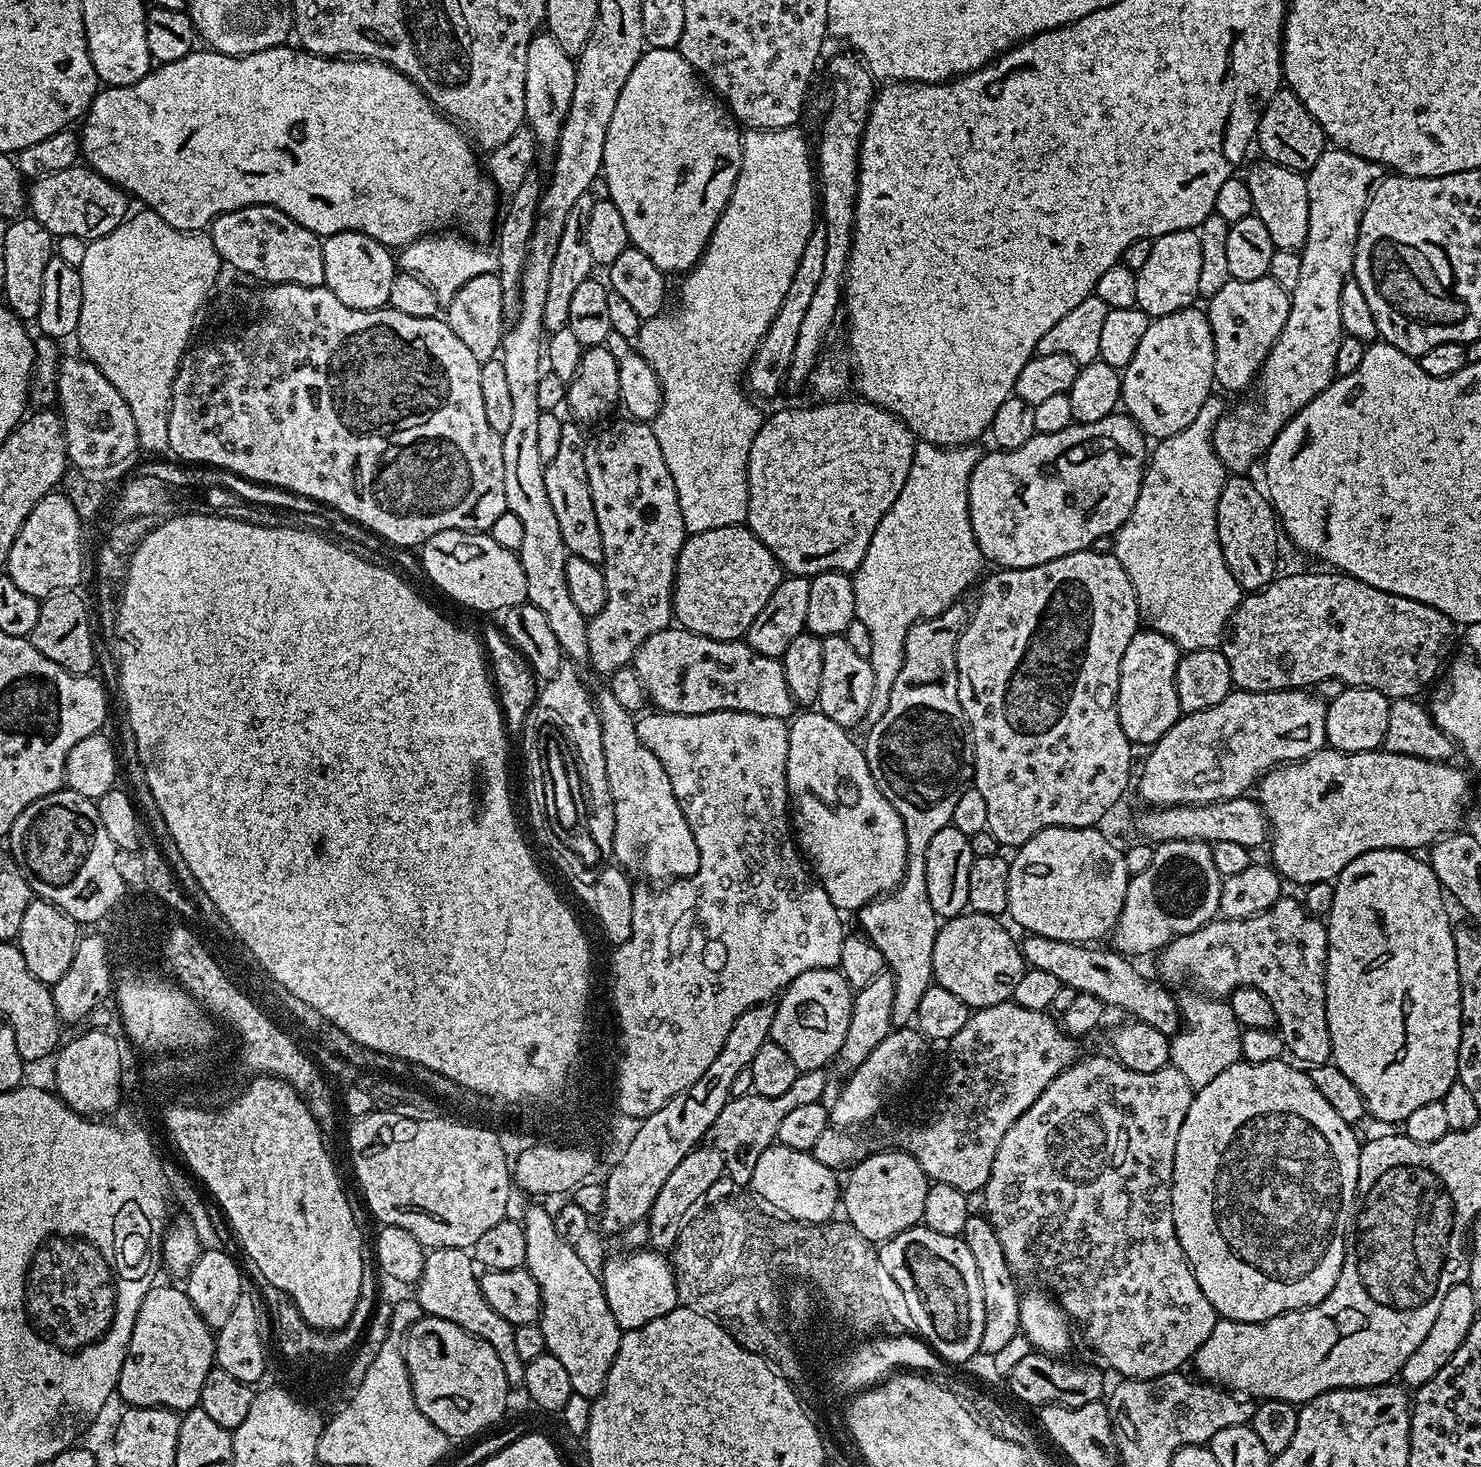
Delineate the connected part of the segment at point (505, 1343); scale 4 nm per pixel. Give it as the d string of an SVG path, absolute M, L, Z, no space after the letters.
M436 1248L426 1255L423 1272L416 1283L415 1299L419 1302L423 1313L437 1316L443 1320L462 1326L470 1334L490 1342L506 1370L509 1385L520 1386L524 1383L525 1361L518 1356L518 1346L514 1346L516 1328L494 1306L490 1306L481 1293L479 1277L476 1273L473 1257L462 1248Z

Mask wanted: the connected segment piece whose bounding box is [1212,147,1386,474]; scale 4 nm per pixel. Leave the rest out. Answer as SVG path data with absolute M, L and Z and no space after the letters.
M1333 147L1324 151L1314 162L1308 173L1308 213L1310 222L1306 230L1306 242L1299 249L1302 262L1302 274L1298 274L1298 286L1291 292L1292 305L1286 318L1286 326L1278 334L1268 356L1264 359L1258 373L1260 382L1260 404L1256 400L1244 400L1236 409L1225 411L1212 432L1212 448L1224 463L1225 469L1232 474L1244 474L1252 463L1259 461L1274 442L1276 435L1284 429L1284 424L1299 414L1322 390L1330 387L1337 377L1336 359L1341 337L1344 336L1338 294L1345 280L1349 279L1352 263L1356 257L1356 239L1366 210L1372 189L1384 179L1386 169L1383 164L1375 164L1361 156L1345 152L1342 148Z

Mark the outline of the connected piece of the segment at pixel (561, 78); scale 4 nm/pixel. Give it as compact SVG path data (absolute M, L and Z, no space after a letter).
M541 31L526 50L526 110L524 118L532 129L536 143L541 149L555 149L560 140L560 131L570 110L576 81L576 60L562 50L552 33Z

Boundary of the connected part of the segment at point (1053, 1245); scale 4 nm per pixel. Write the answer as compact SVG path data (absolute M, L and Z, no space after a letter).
M1092 1056L1089 1060L1081 1059L1064 1069L1046 1086L1042 1095L1031 1104L1006 1130L998 1150L994 1154L994 1166L986 1186L982 1189L984 1196L983 1215L988 1217L990 1226L994 1226L994 1234L998 1234L998 1242L1002 1242L1002 1254L1006 1254L1006 1262L1012 1275L1017 1278L1025 1276L1028 1280L1037 1280L1060 1305L1064 1315L1077 1329L1084 1331L1084 1340L1124 1378L1164 1378L1175 1373L1184 1355L1195 1353L1196 1345L1208 1337L1216 1324L1218 1314L1210 1306L1210 1302L1202 1294L1198 1282L1194 1278L1188 1259L1184 1257L1182 1246L1176 1237L1174 1222L1162 1222L1156 1218L1158 1212L1148 1206L1148 1198L1142 1194L1142 1186L1138 1184L1138 1156L1150 1154L1148 1148L1174 1148L1176 1134L1180 1129L1180 1120L1188 1109L1194 1095L1193 1085L1174 1066L1163 1066L1153 1073L1139 1073L1128 1069L1115 1058L1108 1056Z

